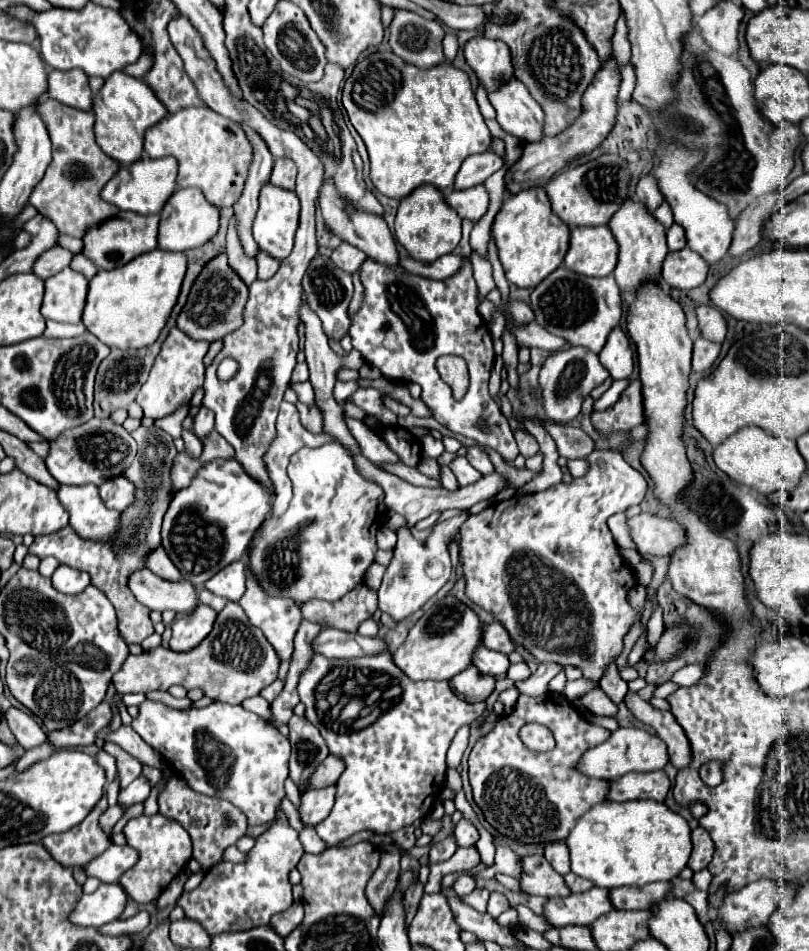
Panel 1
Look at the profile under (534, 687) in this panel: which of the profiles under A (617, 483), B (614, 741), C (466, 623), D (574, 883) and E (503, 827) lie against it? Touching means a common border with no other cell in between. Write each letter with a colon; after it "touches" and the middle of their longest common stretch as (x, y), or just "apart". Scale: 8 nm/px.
A: touches (553, 662)
B: apart
C: apart
D: apart
E: touches (535, 696)

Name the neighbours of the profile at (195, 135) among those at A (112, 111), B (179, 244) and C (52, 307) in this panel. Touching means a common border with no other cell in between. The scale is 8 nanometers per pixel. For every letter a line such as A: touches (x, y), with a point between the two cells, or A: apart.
A: touches (148, 128)
B: touches (202, 193)
C: apart

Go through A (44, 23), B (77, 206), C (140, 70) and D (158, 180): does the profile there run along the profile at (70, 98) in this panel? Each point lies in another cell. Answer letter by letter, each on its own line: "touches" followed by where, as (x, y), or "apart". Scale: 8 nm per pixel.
A: touches (72, 69)
B: touches (67, 105)
C: apart
D: apart

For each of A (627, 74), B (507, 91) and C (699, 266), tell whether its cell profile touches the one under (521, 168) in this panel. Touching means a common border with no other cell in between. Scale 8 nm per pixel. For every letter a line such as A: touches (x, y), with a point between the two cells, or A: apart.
A: touches (618, 87)
B: touches (533, 141)
C: apart

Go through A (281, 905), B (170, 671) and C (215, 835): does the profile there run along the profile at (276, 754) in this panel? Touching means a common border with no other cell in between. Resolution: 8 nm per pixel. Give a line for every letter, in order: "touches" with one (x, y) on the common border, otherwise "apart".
A: touches (276, 812)
B: touches (227, 702)
C: touches (212, 795)

